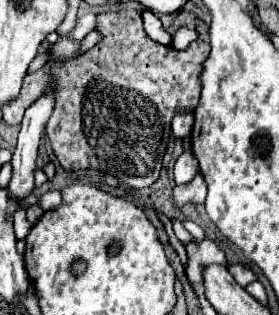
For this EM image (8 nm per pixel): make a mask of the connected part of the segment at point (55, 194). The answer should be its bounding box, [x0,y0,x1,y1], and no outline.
[40,191,62,211]

